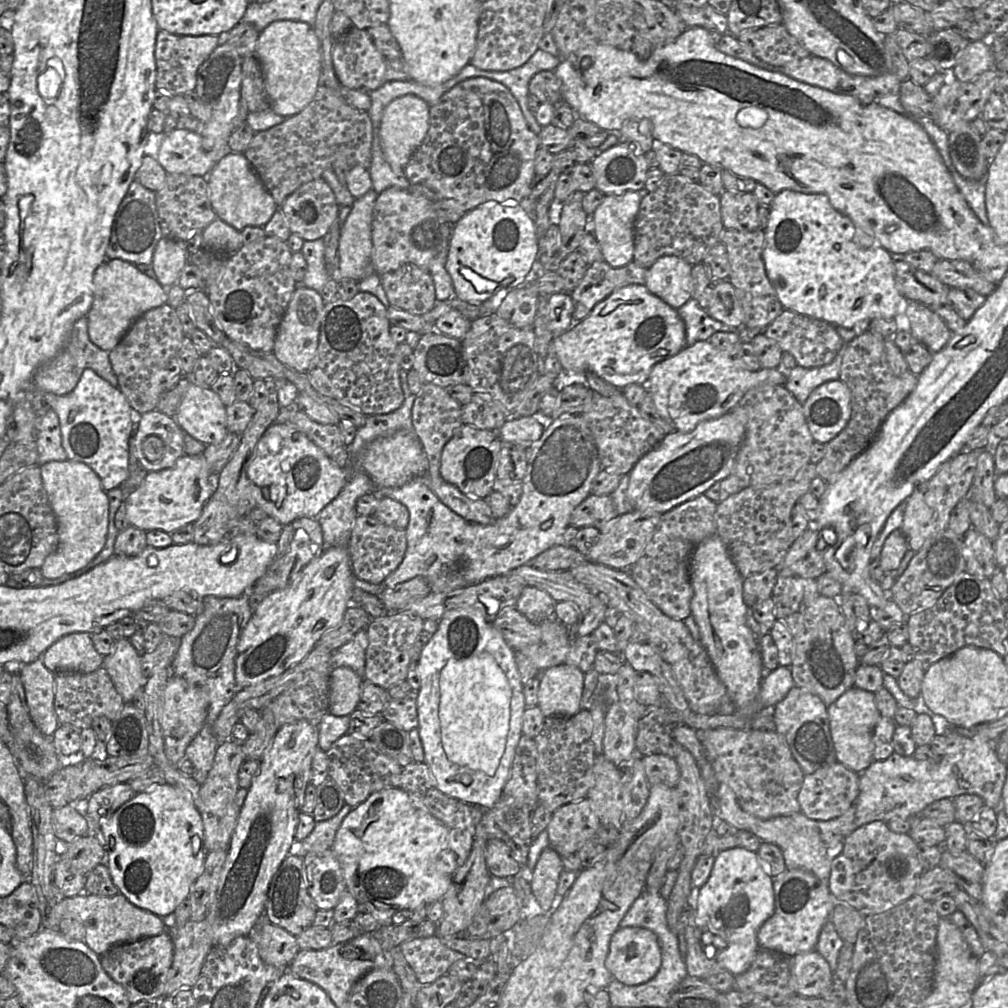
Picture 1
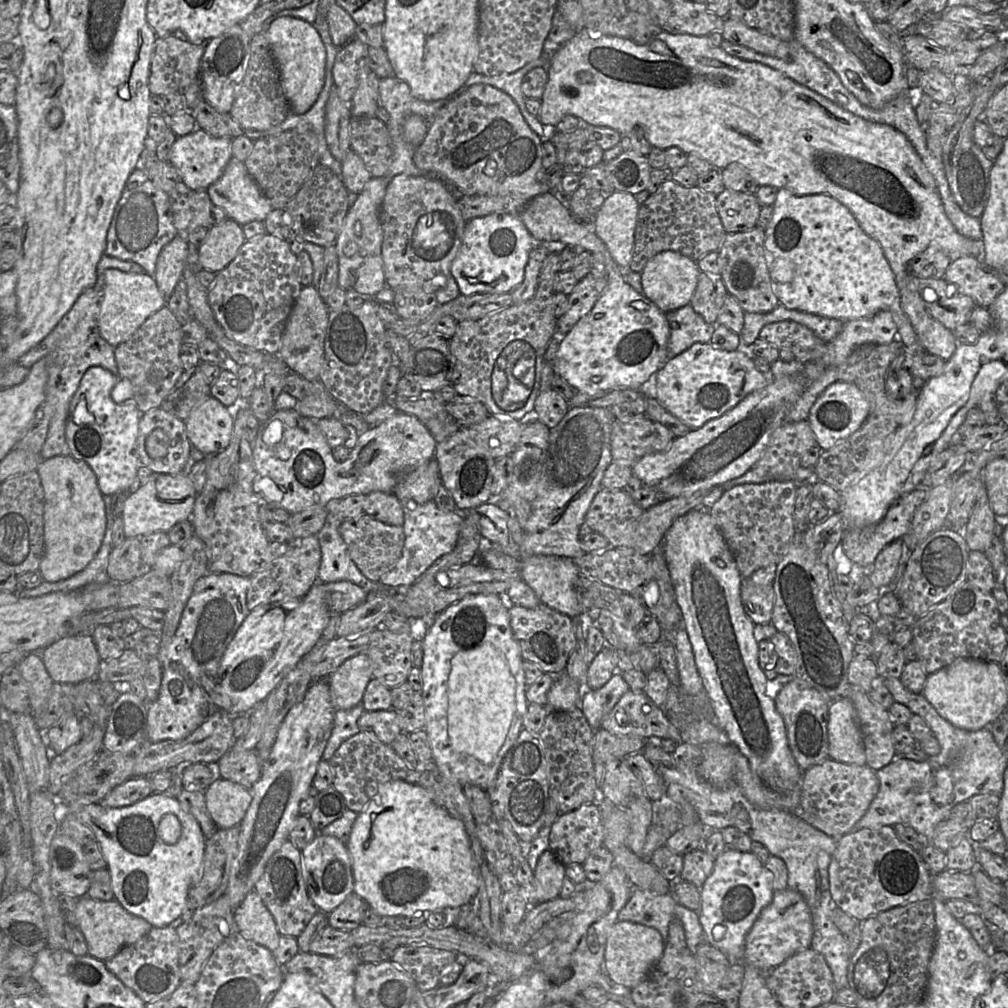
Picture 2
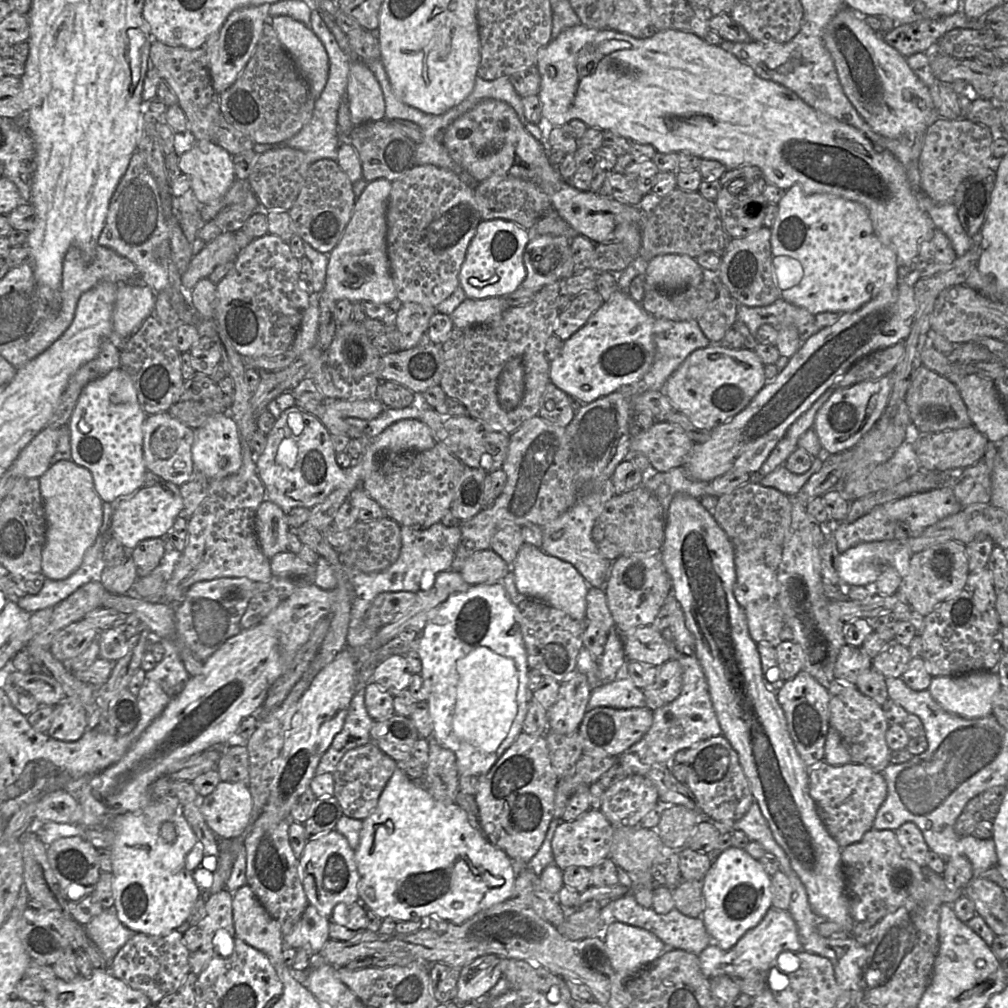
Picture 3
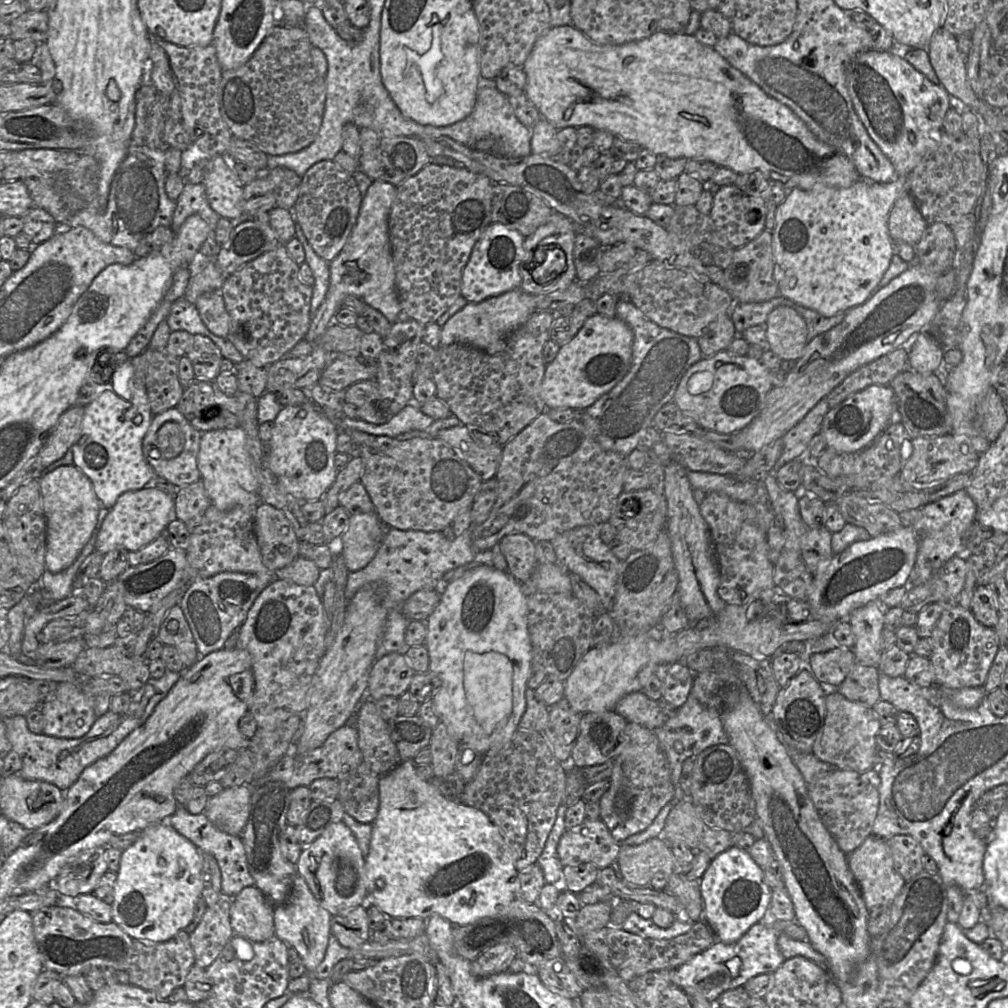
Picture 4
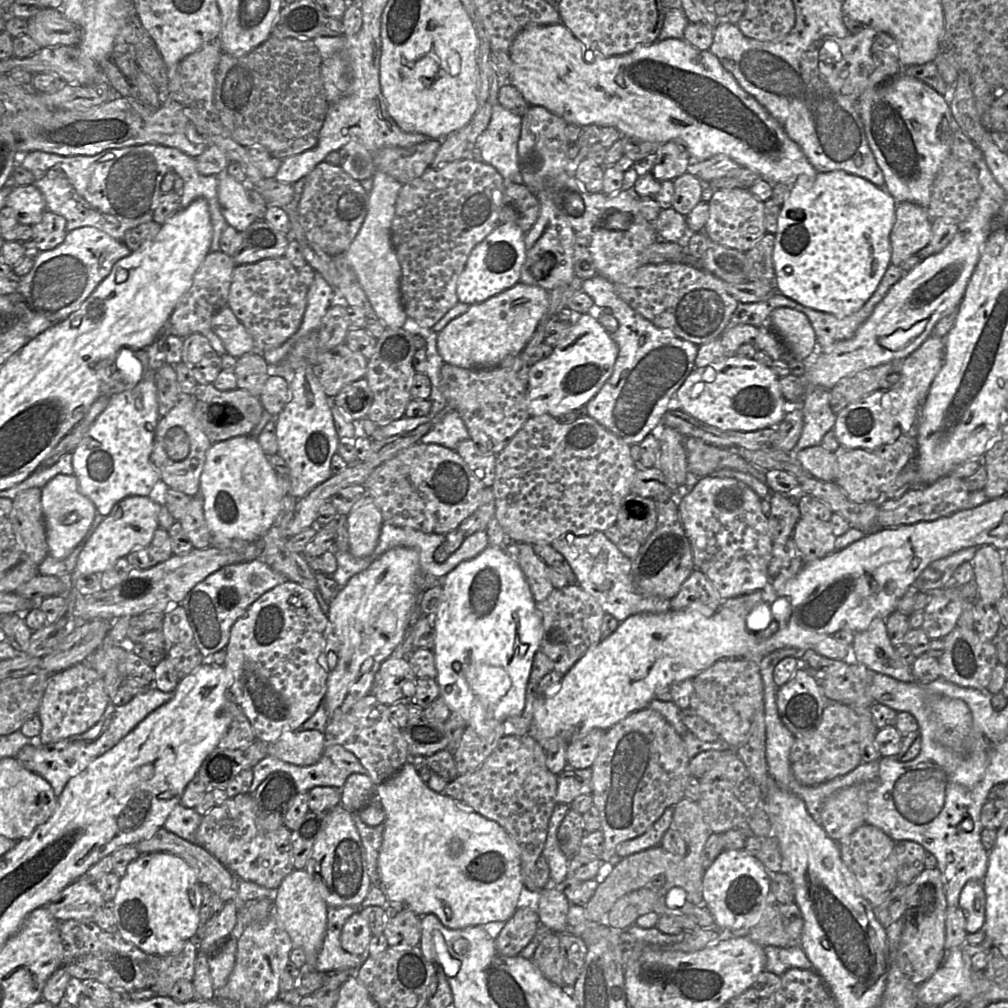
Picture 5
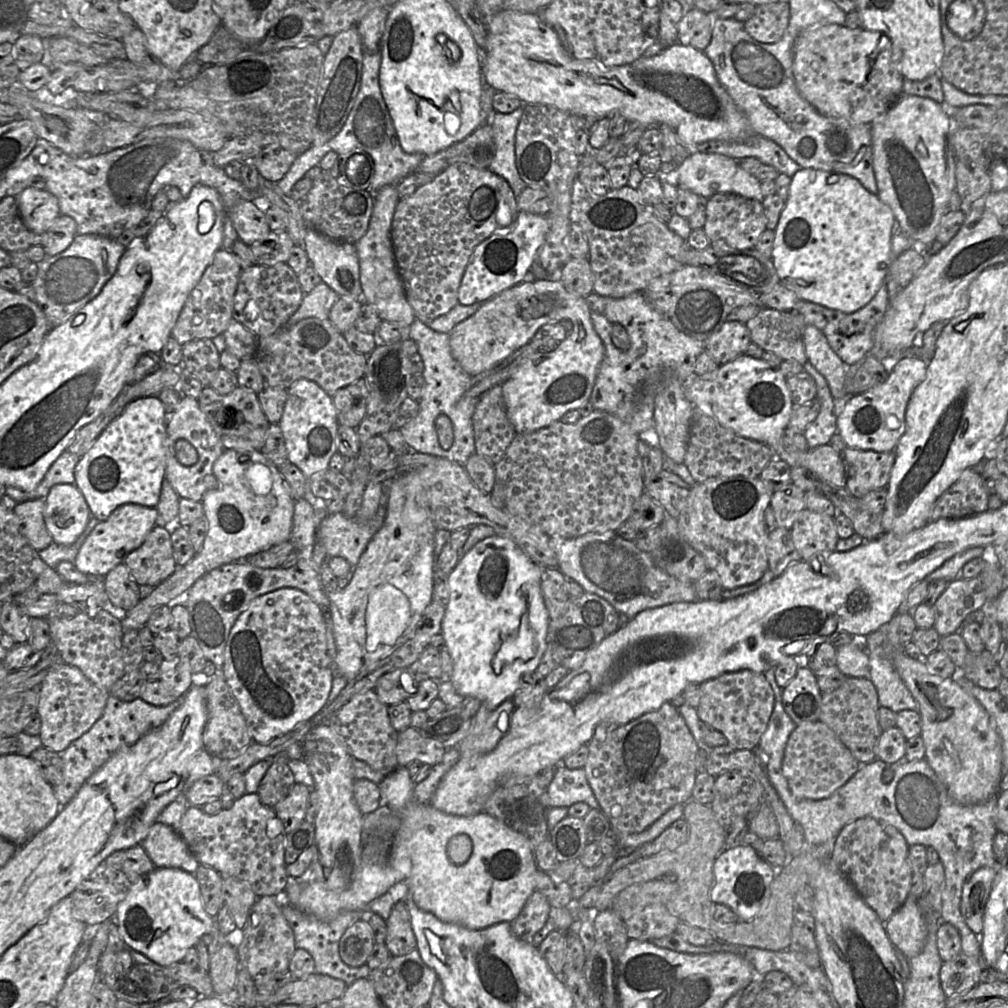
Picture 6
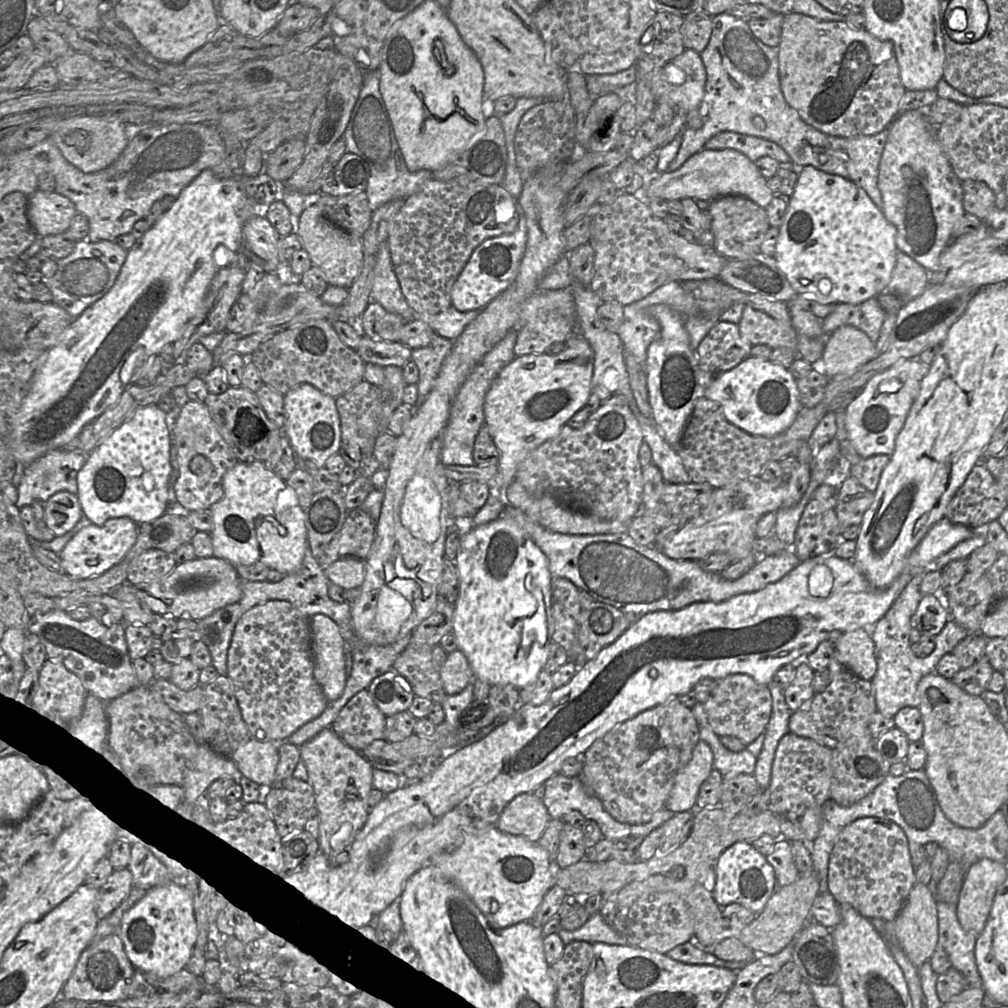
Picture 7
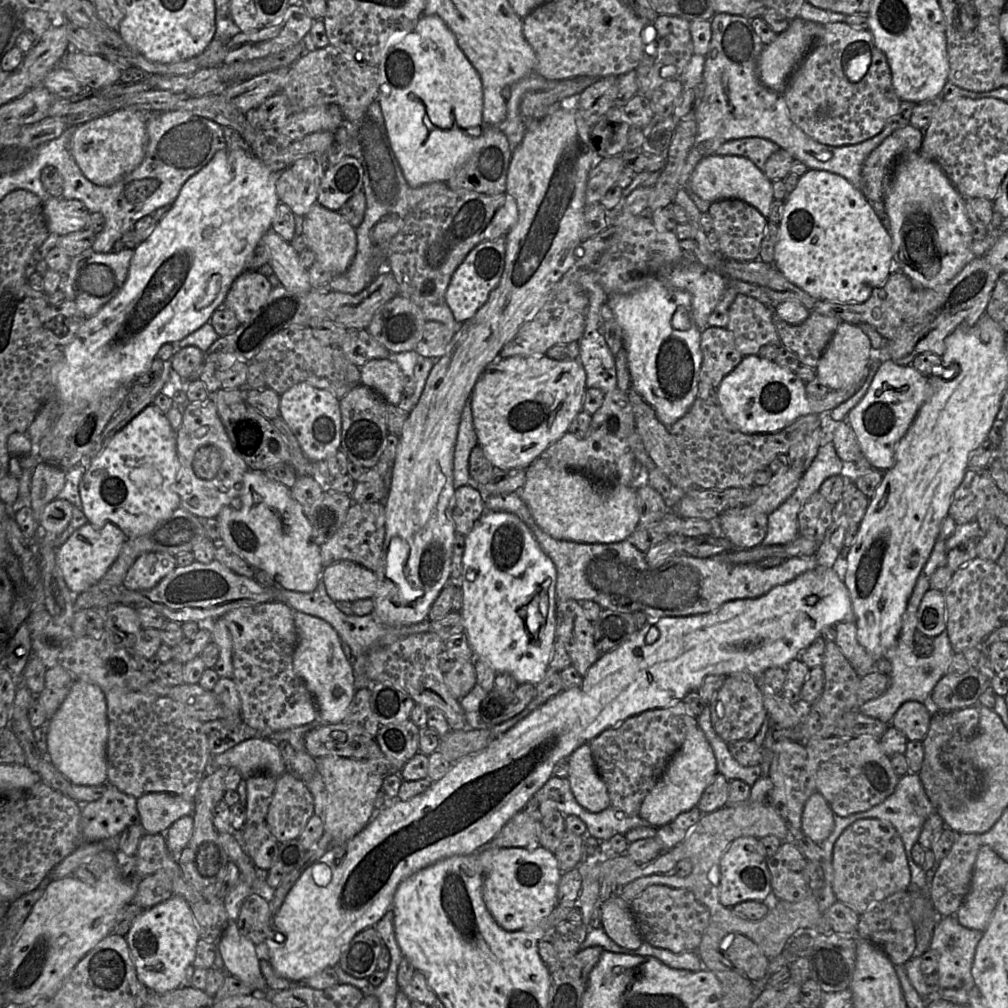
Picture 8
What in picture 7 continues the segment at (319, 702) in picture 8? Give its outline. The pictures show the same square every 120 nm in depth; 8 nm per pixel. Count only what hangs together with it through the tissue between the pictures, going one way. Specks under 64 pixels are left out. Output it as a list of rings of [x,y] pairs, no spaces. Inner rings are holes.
[[[324,614],[310,618],[312,635],[313,676],[328,702],[343,693],[347,675],[344,649],[346,640],[336,622]]]

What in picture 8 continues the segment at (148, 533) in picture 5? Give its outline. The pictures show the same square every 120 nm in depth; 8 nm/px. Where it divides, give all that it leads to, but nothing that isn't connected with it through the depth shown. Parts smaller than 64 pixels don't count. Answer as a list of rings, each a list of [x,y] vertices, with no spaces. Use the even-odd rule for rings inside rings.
[[[88,522],[74,531],[56,550],[55,555],[56,563],[70,591],[78,595],[97,584],[116,561],[127,539],[124,531],[111,522],[105,523],[100,528]]]

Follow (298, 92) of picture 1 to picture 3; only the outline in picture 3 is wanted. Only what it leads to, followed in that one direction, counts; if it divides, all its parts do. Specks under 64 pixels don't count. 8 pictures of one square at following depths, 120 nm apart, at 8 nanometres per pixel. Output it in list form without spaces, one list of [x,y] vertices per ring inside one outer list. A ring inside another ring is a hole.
[[[289,16],[269,18],[277,37],[317,100],[329,73],[327,52],[310,27]]]

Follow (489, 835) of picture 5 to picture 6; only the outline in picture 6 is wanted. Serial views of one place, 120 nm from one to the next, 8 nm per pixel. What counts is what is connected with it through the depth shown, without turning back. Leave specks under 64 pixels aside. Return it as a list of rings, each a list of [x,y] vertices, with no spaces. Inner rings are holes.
[[[398,767],[379,784],[382,803],[398,813],[401,819],[399,828],[389,841],[389,862],[397,871],[403,873],[403,881],[409,889],[411,899],[418,908],[432,913],[441,921],[456,923],[472,930],[485,929],[501,922],[511,923],[536,891],[538,867],[527,839],[513,830],[510,823],[484,812],[463,817],[444,813],[429,803],[421,803],[413,797],[414,786],[406,767]],[[458,834],[467,835],[472,842],[471,856],[462,865],[454,864],[446,850],[448,841]]]

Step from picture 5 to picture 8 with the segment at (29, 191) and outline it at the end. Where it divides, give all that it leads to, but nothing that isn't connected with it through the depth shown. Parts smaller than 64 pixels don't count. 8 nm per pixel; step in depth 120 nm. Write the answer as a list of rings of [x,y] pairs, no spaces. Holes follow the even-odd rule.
[[[50,197],[43,202],[43,212],[49,232],[58,236],[84,230],[91,213],[78,200]]]

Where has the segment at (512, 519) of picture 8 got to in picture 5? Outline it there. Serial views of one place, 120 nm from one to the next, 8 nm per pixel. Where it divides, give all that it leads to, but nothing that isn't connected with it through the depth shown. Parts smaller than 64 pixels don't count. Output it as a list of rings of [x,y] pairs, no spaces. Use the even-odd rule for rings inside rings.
[[[488,546],[476,557],[461,562],[455,569],[446,575],[442,587],[443,590],[440,603],[433,615],[435,642],[433,652],[437,669],[436,681],[439,686],[439,697],[445,702],[451,713],[457,713],[463,718],[466,727],[472,727],[472,729],[481,737],[488,736],[499,723],[505,722],[510,717],[520,715],[524,708],[526,687],[529,682],[534,656],[540,649],[543,637],[541,617],[537,611],[536,602],[534,601],[524,573],[504,548]]]

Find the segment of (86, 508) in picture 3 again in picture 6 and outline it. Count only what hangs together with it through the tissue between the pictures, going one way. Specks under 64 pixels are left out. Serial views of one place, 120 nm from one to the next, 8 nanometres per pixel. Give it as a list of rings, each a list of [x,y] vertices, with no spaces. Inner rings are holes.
[[[56,484],[44,503],[44,522],[53,542],[62,546],[72,545],[92,517],[83,494],[76,484]]]

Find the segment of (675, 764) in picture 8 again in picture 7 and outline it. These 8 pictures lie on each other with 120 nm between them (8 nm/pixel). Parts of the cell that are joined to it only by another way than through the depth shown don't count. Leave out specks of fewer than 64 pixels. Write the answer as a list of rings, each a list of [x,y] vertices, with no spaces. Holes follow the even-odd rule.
[[[700,739],[691,760],[677,773],[664,808],[674,813],[694,811],[700,787],[713,769],[712,751]]]

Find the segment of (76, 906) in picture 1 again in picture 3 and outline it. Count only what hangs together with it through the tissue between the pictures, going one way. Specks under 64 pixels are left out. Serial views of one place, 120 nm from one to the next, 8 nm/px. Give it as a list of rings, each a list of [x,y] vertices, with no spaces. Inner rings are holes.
[[[114,907],[104,909],[85,925],[87,936],[111,962],[120,948],[135,934],[120,922]]]

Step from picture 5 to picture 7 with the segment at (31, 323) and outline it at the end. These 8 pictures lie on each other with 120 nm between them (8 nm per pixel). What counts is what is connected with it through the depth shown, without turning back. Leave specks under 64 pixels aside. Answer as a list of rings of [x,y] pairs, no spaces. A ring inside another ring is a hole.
[[[80,240],[76,242],[70,255],[57,261],[54,275],[41,282],[44,282],[51,292],[53,303],[76,319],[112,288],[126,257],[127,251],[115,242],[90,243],[88,240]]]

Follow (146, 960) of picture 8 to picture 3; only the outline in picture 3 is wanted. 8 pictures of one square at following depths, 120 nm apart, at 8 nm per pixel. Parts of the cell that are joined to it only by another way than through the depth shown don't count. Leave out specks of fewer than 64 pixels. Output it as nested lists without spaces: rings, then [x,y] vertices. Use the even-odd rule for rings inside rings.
[[[155,800],[139,811],[126,812],[112,817],[106,821],[106,825],[115,834],[110,849],[112,853],[113,907],[118,919],[135,933],[141,932],[154,936],[170,933],[187,919],[199,896],[199,887],[193,878],[194,872],[201,866],[198,839],[183,815],[182,807],[173,809]],[[166,821],[175,825],[177,833],[176,839],[170,843],[160,836],[160,827]]]

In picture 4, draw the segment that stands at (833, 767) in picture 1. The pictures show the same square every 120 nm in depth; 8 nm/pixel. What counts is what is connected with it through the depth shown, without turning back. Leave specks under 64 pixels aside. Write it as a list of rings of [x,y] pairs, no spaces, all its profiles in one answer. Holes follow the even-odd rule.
[[[876,768],[864,772],[836,769],[819,774],[808,786],[809,796],[823,824],[836,840],[839,848],[850,854],[872,835],[879,809],[881,779]]]

